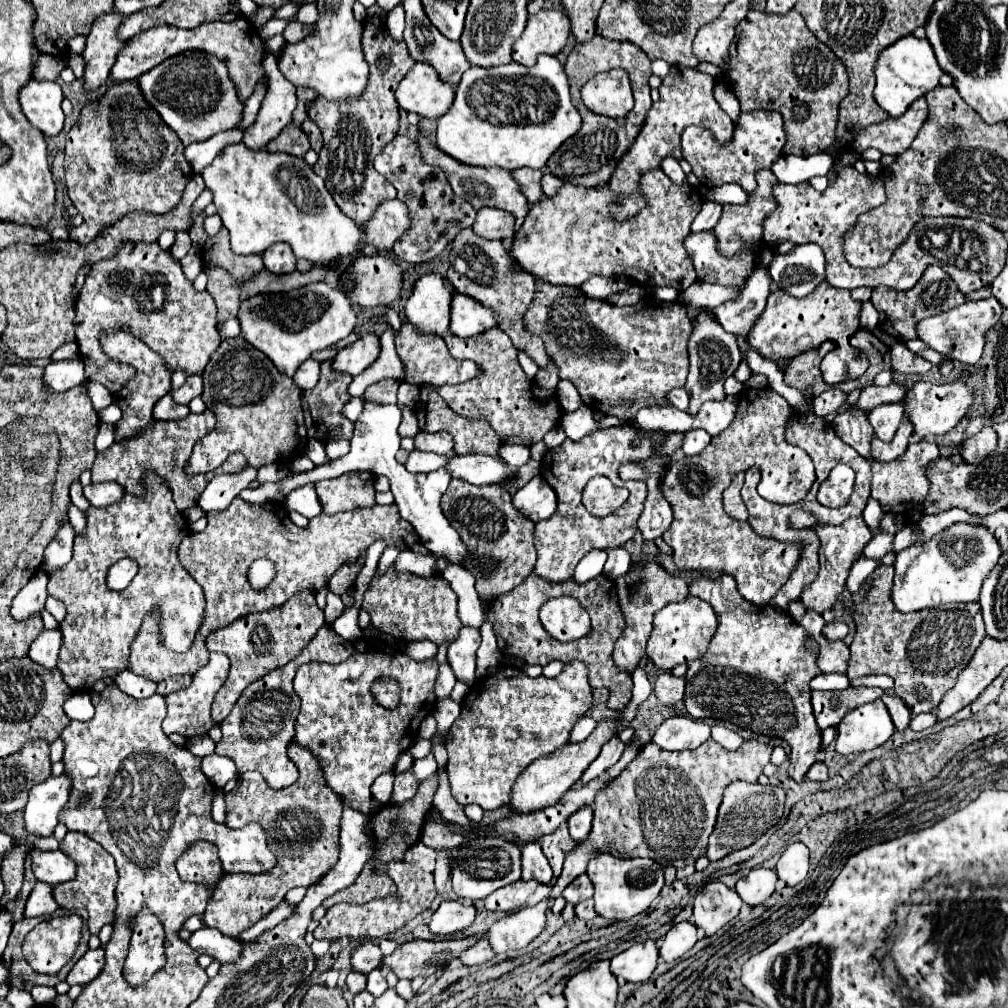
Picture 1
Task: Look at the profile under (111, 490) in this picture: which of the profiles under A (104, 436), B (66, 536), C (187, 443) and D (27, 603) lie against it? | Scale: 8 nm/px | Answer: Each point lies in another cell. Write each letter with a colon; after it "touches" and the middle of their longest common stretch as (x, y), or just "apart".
A: apart
B: apart
C: touches (111, 481)
D: apart

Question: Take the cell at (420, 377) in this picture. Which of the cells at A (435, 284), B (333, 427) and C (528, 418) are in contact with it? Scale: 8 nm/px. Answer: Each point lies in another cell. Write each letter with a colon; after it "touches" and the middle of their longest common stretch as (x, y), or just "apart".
A: touches (422, 331)
B: apart
C: touches (460, 358)

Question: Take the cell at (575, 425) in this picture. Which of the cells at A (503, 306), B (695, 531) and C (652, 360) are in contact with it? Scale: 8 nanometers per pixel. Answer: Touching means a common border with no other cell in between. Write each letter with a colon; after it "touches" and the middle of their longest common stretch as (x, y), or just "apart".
A: apart
B: apart
C: touches (616, 416)

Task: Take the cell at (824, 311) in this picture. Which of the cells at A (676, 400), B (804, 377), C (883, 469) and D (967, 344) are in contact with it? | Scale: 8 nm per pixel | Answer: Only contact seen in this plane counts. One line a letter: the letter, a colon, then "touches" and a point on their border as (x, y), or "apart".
A: apart
B: touches (806, 351)
C: apart
D: apart

